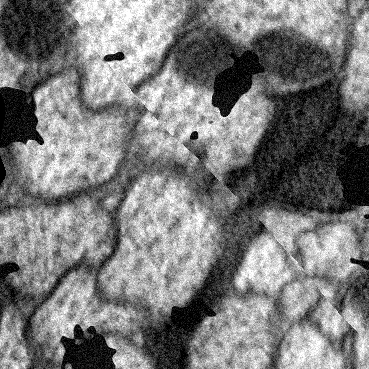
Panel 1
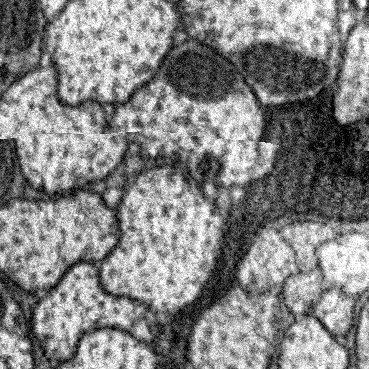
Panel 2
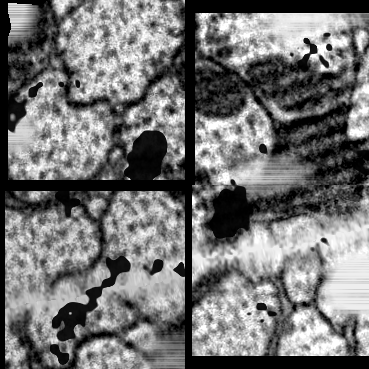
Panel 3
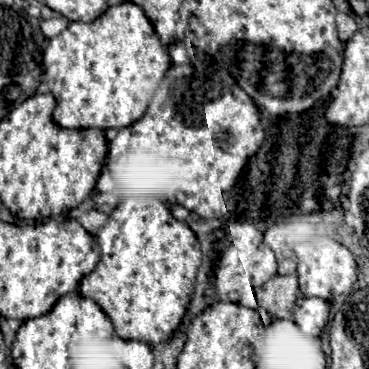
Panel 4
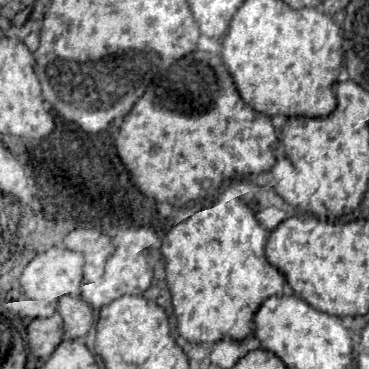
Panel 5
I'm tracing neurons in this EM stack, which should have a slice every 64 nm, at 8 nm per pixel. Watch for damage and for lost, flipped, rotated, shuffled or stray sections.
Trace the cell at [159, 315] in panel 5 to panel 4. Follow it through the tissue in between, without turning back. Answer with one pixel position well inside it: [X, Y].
[226, 343]

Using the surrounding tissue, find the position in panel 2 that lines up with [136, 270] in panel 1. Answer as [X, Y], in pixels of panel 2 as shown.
[141, 262]

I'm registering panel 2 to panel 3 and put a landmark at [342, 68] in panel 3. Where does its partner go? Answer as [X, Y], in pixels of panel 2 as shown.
[325, 54]

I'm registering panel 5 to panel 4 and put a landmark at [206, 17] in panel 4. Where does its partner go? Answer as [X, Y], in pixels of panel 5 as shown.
[170, 23]

